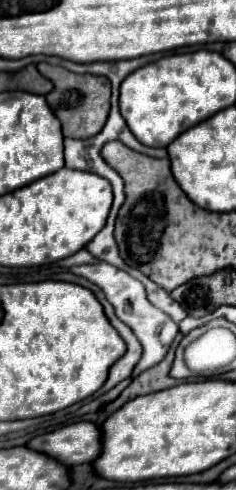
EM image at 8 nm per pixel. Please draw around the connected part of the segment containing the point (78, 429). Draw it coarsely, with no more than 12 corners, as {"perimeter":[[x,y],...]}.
{"perimeter":[[73,423],[27,443],[65,467],[101,453],[95,423]]}

